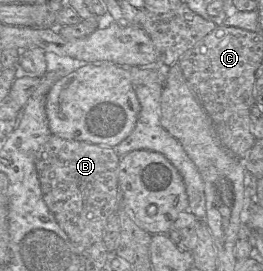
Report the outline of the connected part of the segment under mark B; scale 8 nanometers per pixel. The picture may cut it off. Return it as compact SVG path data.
M52 134L36 154L35 167L42 198L78 255L102 241L108 219L119 209L119 159L114 148Z

